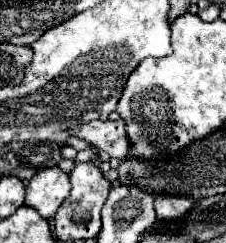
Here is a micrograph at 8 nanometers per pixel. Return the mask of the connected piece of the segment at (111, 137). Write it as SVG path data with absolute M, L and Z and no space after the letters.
M112 120L82 122L80 126L70 130L70 136L86 140L90 146L106 152L110 158L122 160L130 154L130 144L128 144L122 120L116 120L116 122L112 122Z

